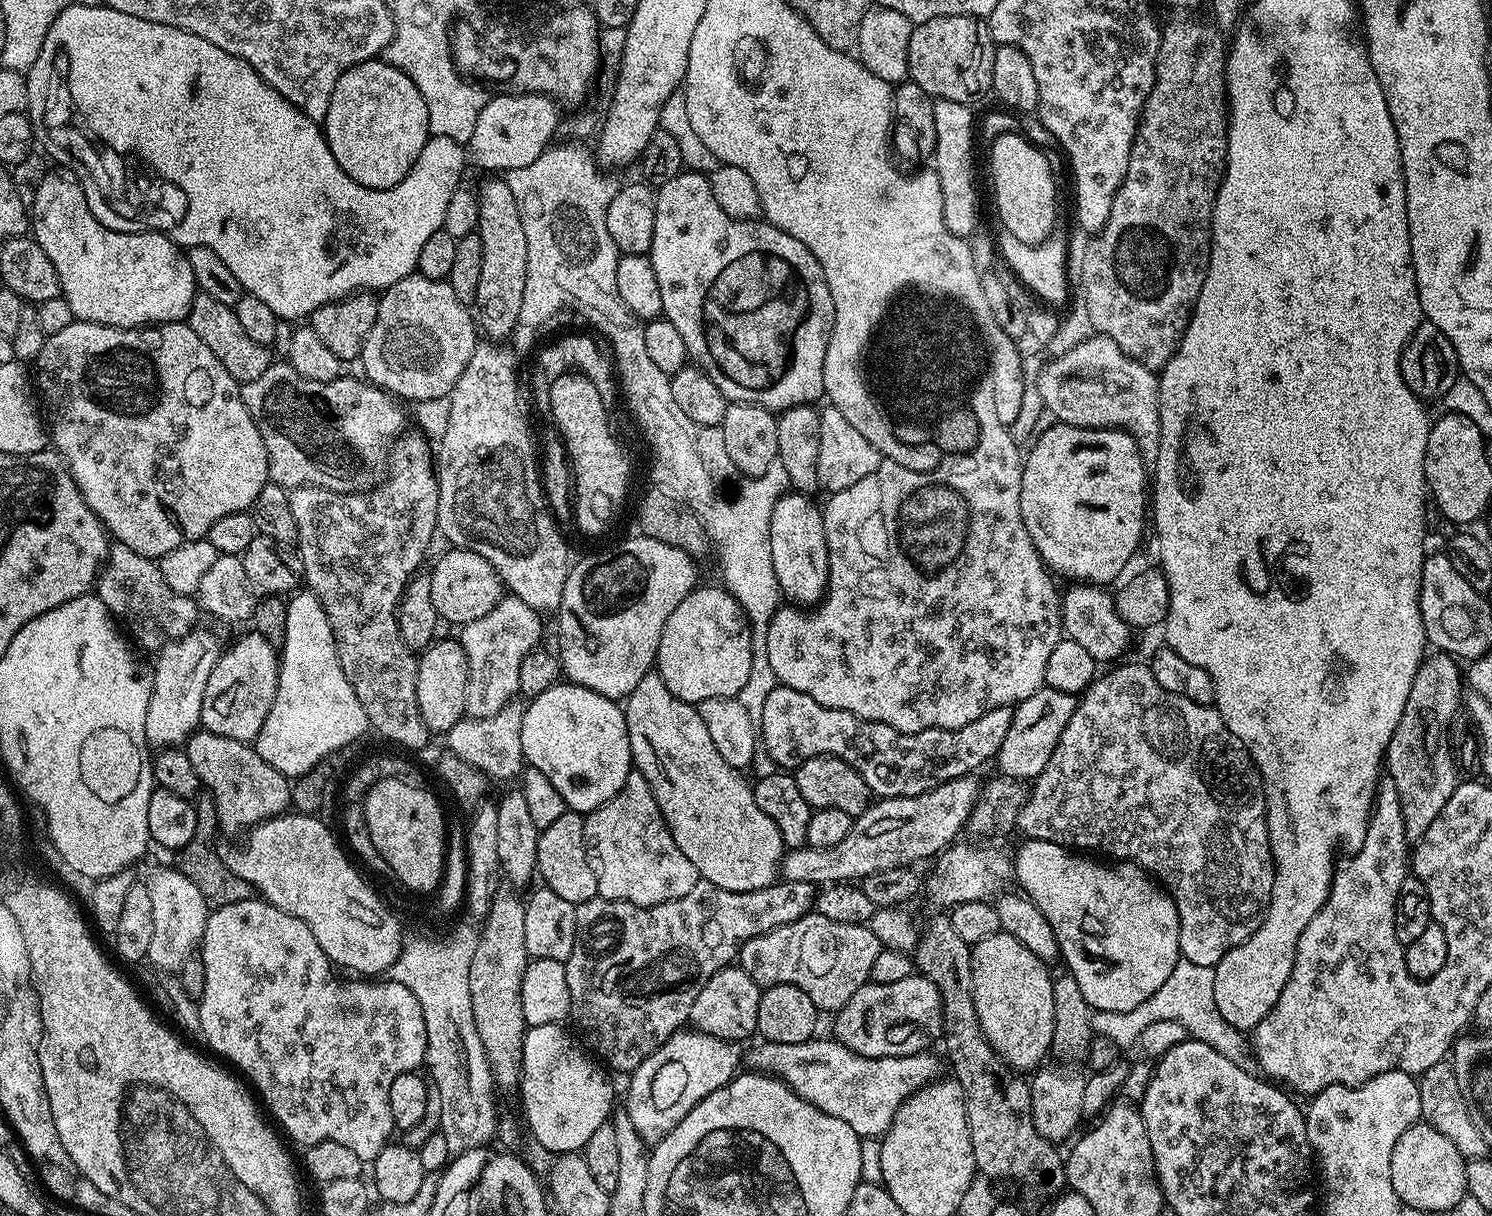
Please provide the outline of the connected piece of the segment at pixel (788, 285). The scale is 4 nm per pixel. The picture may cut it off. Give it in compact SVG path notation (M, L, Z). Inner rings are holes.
M681 170L674 178L670 178L670 182L659 185L656 192L654 242L650 259L654 266L654 275L658 278L658 290L662 290L663 319L674 322L678 334L682 334L682 342L686 342L689 361L695 367L701 368L710 378L710 382L714 382L714 386L722 390L725 400L737 404L757 404L779 414L799 404L815 405L816 399L824 396L824 363L828 333L831 332L834 322L834 302L830 298L830 286L826 286L826 278L822 274L818 258L814 258L814 254L810 254L810 250L806 250L806 246L802 246L798 238L790 238L790 234L760 218L730 218L730 214L726 214L726 210L718 206L718 198L714 198L714 190L710 190L710 182L705 173Z

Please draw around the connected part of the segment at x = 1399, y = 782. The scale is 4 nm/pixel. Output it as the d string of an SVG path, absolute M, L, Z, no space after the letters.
M1434 652L1425 657L1415 675L1409 697L1406 698L1402 719L1395 727L1394 734L1385 752L1385 769L1388 778L1394 782L1398 792L1399 802L1402 803L1403 825L1406 826L1407 838L1417 842L1432 822L1438 817L1446 802L1452 796L1458 785L1458 765L1452 753L1451 726L1457 719L1457 712L1464 702L1464 674L1459 661L1448 653Z

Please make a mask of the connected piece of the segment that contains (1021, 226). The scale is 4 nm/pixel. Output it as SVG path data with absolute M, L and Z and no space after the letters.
M1016 132L1002 133L991 141L992 148L992 192L996 195L996 212L999 223L1006 222L1023 240L1031 236L1039 236L1046 230L1047 224L1052 224L1052 209L1058 205L1056 199L1056 180L1052 177L1052 164L1031 144L1023 140Z

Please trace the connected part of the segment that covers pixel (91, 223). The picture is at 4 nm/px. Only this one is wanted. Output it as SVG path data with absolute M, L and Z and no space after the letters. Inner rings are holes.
M53 167L42 178L42 186L38 186L38 190L34 194L34 202L30 205L30 232L38 242L38 246L42 246L42 250L46 250L46 258L50 258L50 262L54 262L54 270L58 270L60 295L64 297L64 301L70 306L73 317L77 320L85 320L91 324L102 324L106 328L142 328L154 324L175 324L187 317L192 300L198 294L194 270L190 270L190 262L185 249L174 243L170 237L163 236L160 232L151 230L115 232L107 228L102 222L98 222L98 218L94 218L90 206L86 202L86 194L82 190L78 178L70 168Z

